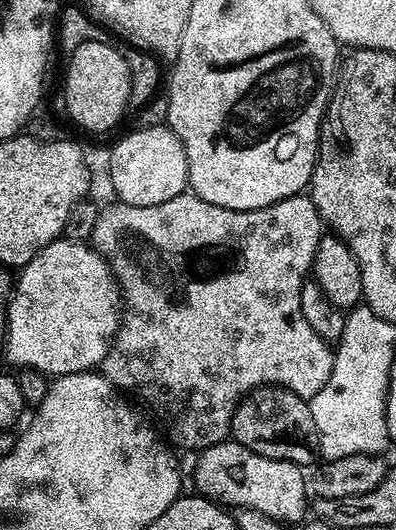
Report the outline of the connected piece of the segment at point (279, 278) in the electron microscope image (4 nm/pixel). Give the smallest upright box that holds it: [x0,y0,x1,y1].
[90,191,335,451]

